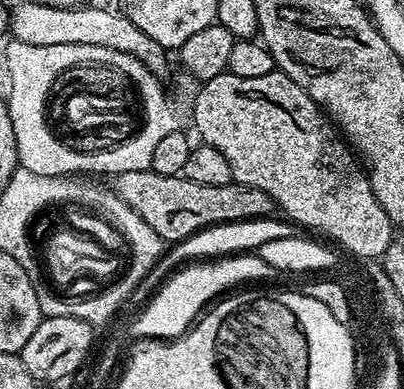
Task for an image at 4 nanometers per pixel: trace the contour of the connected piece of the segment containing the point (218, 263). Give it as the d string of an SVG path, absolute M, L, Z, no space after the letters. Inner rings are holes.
M238 253L233 256L220 257L207 261L192 263L179 268L160 285L158 291L143 306L138 319L132 325L136 337L160 341L178 338L188 331L192 322L203 312L203 309L224 292L231 290L238 283L264 279L273 276L274 270L267 260L256 253Z

